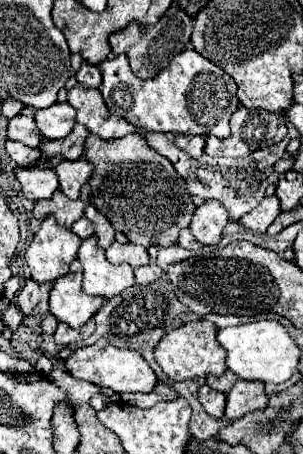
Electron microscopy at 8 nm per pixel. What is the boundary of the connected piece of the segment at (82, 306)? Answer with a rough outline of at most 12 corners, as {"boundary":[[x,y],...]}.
{"boundary":[[82,273],[50,291],[50,313],[80,329],[102,303],[82,291]]}

